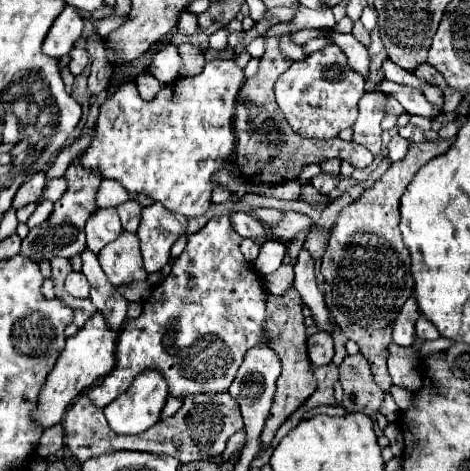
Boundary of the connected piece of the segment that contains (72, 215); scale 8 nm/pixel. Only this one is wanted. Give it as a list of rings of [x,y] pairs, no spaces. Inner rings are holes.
[[[74,159],[66,173],[64,173],[66,181],[68,181],[68,189],[62,195],[62,199],[54,205],[56,211],[52,211],[50,219],[44,221],[42,225],[30,229],[28,237],[22,241],[22,255],[30,257],[32,261],[40,263],[42,259],[52,259],[52,257],[74,257],[80,255],[80,251],[84,251],[84,225],[88,221],[88,217],[92,213],[96,213],[96,193],[100,187],[100,175],[96,175],[96,171],[84,171],[84,167],[80,167],[80,159]]]

